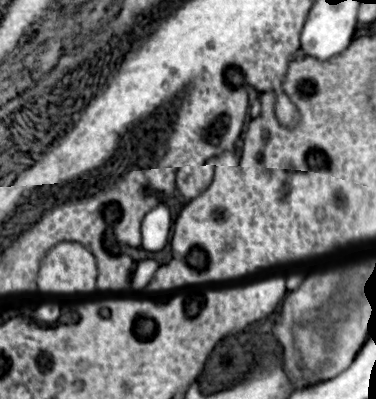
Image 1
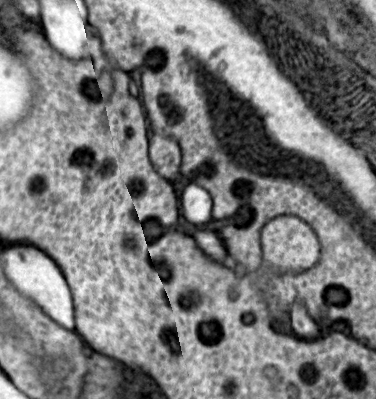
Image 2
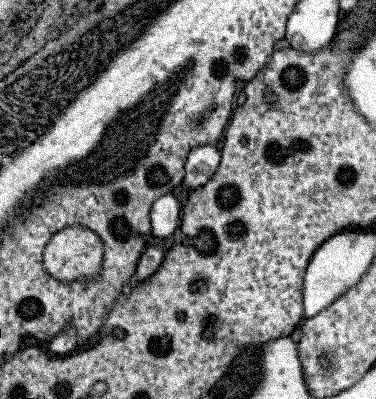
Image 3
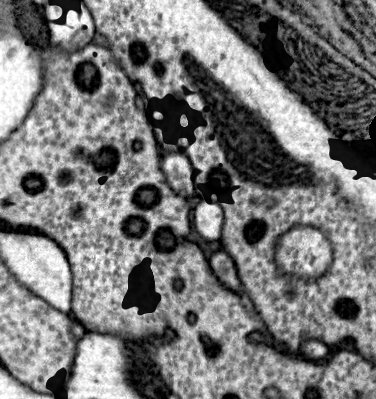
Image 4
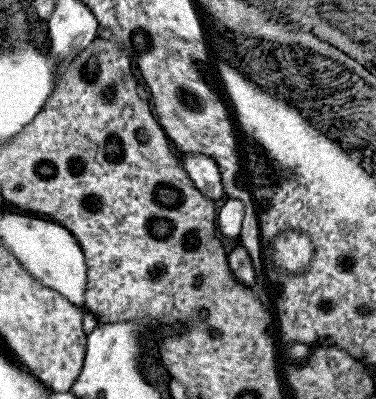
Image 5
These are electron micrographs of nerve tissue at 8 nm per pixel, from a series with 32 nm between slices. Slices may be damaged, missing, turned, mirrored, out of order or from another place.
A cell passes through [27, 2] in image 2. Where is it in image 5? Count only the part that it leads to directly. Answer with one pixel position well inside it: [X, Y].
[46, 4]

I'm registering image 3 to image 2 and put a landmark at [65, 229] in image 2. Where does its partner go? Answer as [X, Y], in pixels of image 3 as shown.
[310, 215]

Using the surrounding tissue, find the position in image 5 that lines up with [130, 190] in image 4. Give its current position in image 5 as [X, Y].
[147, 186]

